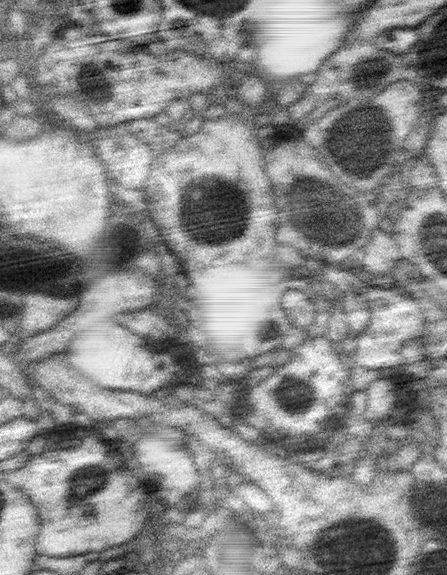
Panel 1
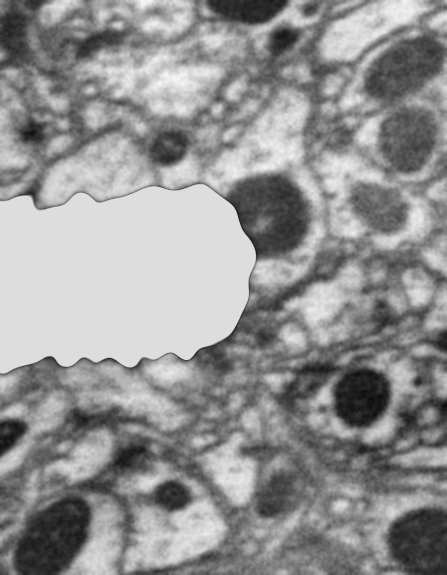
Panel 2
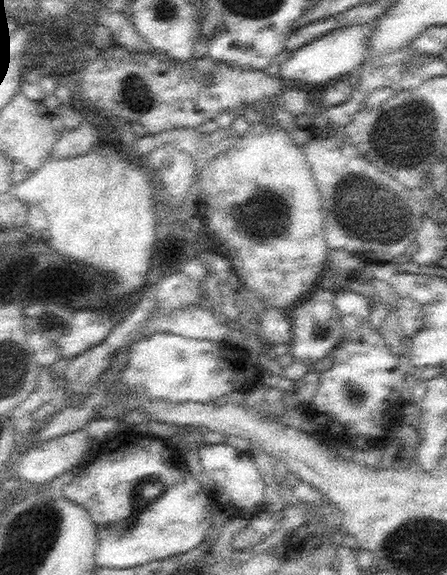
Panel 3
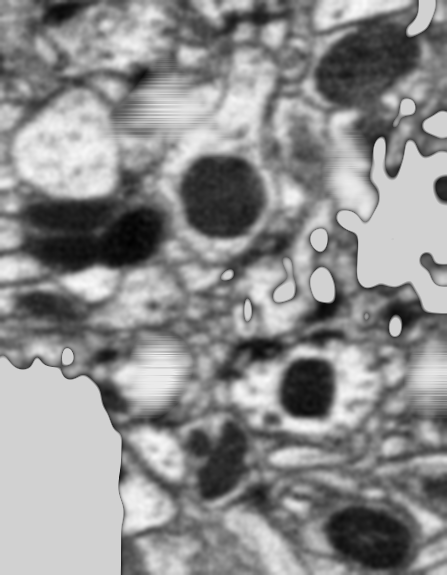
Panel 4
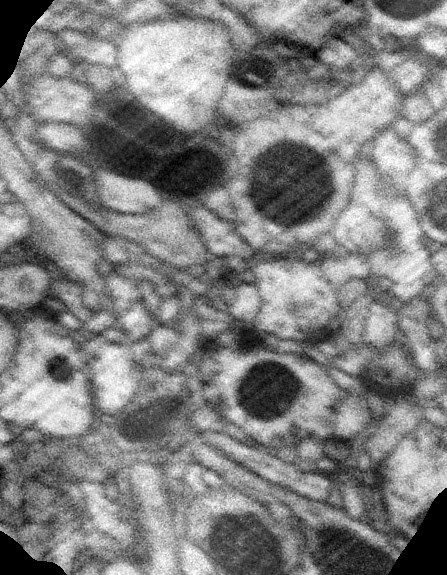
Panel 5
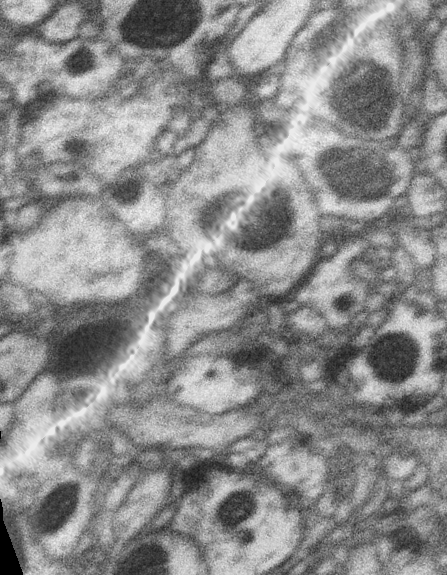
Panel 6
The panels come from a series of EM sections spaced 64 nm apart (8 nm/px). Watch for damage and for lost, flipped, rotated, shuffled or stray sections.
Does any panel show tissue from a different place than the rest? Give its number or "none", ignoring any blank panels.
none

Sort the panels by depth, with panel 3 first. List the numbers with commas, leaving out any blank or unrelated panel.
3, 1, 6, 2, 5, 4

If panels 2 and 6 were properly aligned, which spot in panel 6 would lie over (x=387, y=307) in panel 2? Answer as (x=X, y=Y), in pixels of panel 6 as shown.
(x=394, y=266)

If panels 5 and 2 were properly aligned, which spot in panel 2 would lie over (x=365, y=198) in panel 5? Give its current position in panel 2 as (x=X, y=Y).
(x=337, y=185)

